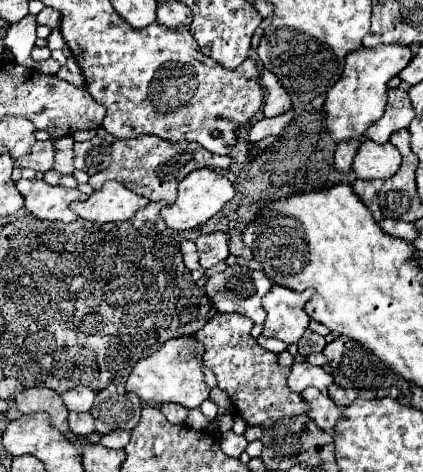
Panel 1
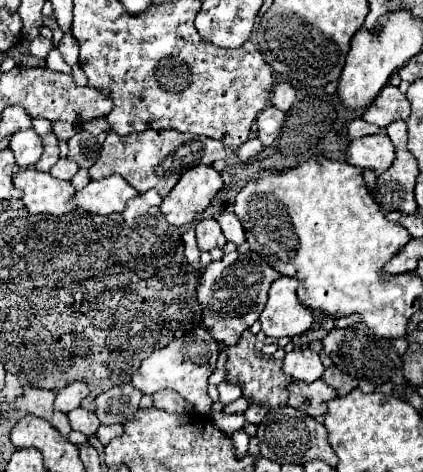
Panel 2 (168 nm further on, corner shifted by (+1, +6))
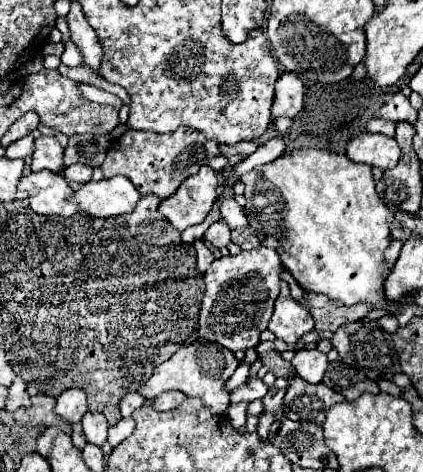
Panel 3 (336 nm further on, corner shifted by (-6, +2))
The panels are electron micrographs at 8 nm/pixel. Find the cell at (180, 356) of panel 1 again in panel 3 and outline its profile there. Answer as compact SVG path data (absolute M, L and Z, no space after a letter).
M193 343L179 349L171 359L163 361L147 379L147 383L139 387L139 393L145 399L155 399L163 391L177 389L177 391L183 391L187 397L199 397L203 405L211 409L211 413L221 415L229 407L229 395L223 391L223 385L231 377L231 373L237 369L237 365L239 361L229 349L223 349L221 345L215 345L215 343Z

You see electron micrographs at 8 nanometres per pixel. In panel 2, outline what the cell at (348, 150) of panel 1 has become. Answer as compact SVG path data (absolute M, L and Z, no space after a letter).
M354 119L354 121L348 125L348 135L350 135L352 139L364 137L364 135L372 135L372 133L380 133L380 131L382 131L380 127L372 125L372 123L366 123L366 121L362 121L362 119Z

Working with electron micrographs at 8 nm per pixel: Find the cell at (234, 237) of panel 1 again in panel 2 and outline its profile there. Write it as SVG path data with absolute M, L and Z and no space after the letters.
M222 211L222 213L216 215L216 221L220 223L220 227L222 227L222 231L224 231L224 237L226 237L228 241L232 241L234 245L240 245L240 243L246 241L246 239L244 239L244 231L242 231L242 223L240 223L240 219L238 219L234 213Z

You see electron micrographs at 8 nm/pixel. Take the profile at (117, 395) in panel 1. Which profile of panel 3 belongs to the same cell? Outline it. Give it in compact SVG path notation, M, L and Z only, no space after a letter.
M127 393L127 395L121 399L121 403L119 403L121 417L123 417L123 419L131 417L133 411L139 409L143 403L145 403L145 397L143 397L143 395L139 395L139 393Z

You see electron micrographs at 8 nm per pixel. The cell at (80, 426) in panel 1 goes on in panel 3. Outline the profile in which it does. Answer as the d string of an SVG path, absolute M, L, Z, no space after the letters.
M87 413L81 419L83 425L83 435L87 437L89 443L93 445L103 445L107 439L107 419L103 417L103 413Z

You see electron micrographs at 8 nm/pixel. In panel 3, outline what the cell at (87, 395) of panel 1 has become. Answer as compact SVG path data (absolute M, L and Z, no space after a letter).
M67 389L57 397L55 413L69 421L69 423L79 423L81 417L87 413L87 399L83 389Z

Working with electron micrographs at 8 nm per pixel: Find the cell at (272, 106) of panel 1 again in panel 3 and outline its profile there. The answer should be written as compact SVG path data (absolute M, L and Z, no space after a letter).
M283 73L275 85L275 101L271 107L273 117L295 117L303 109L305 87L295 73Z

